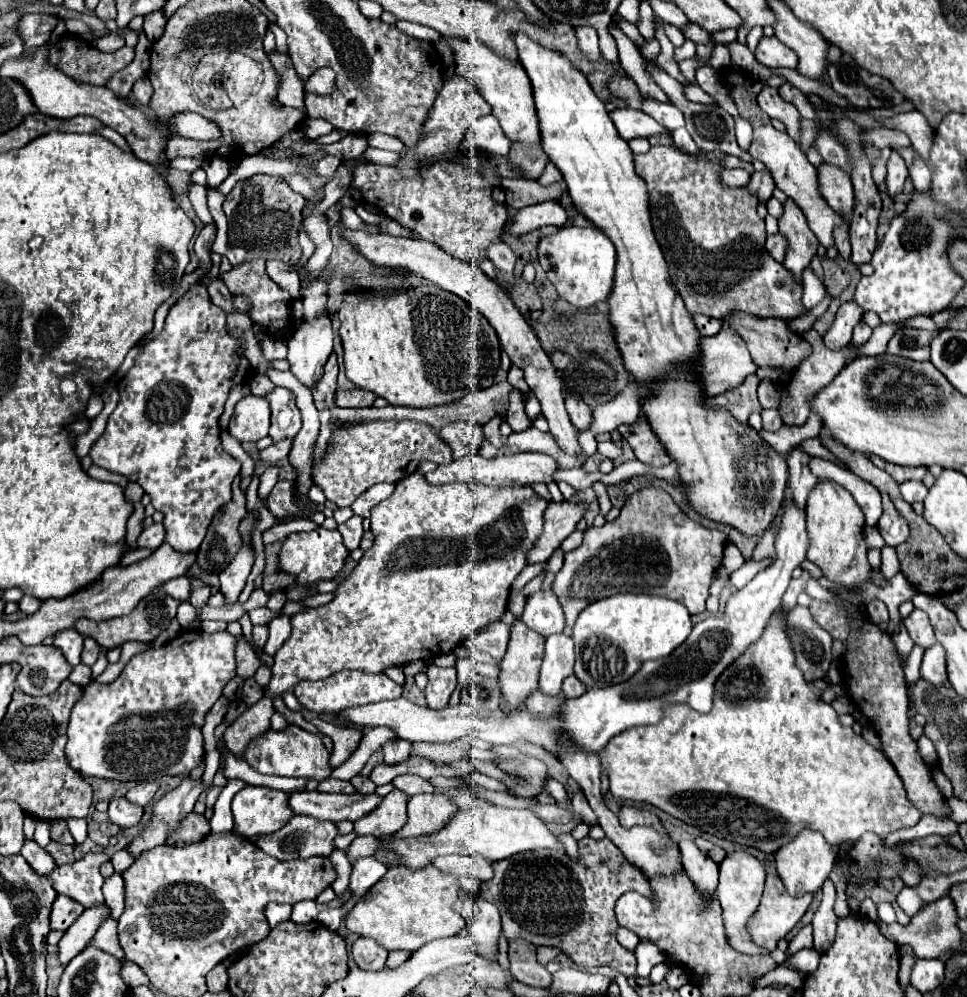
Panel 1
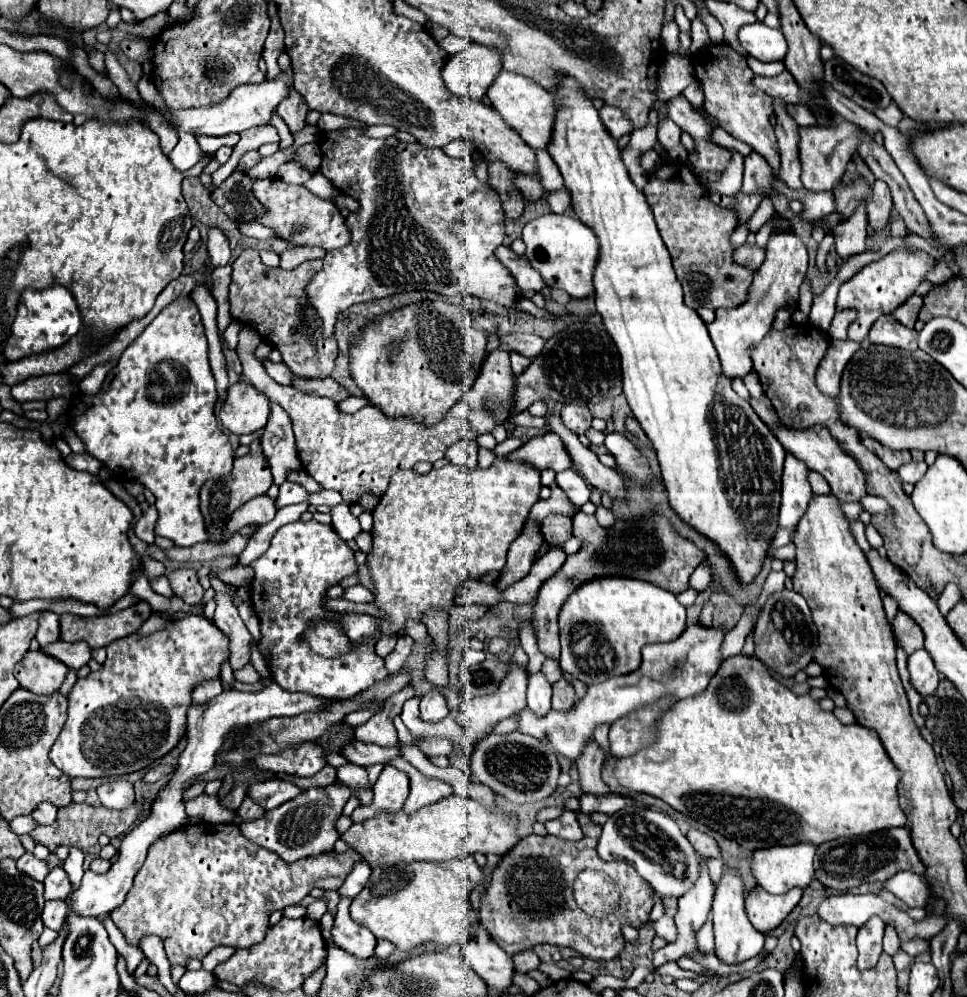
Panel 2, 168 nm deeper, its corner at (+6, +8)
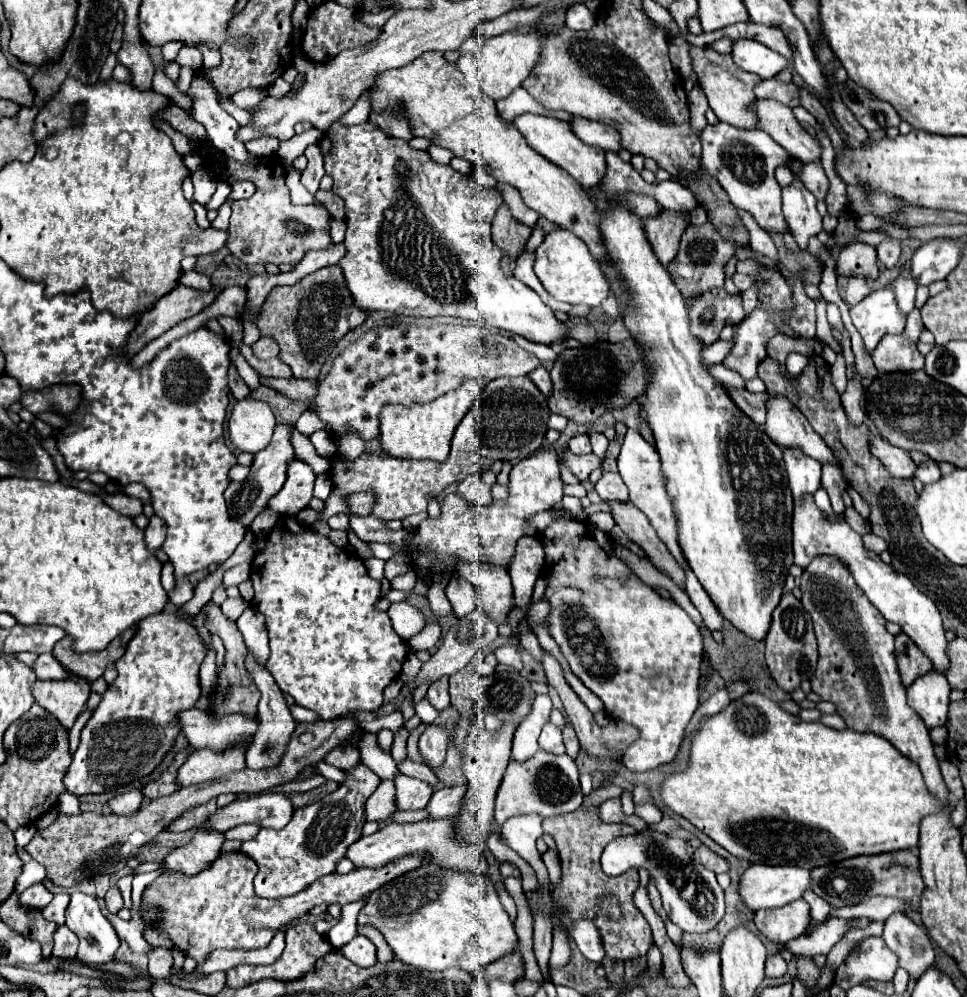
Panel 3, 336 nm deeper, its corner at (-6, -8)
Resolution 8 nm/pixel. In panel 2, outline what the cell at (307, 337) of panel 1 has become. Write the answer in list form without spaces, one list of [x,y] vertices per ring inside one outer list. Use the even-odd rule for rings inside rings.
[[[344,128],[344,130],[336,130],[336,132],[322,132],[320,134],[320,152],[322,152],[322,164],[320,164],[320,172],[336,186],[340,188],[340,192],[352,196],[358,204],[360,210],[356,214],[350,214],[346,218],[346,224],[352,232],[352,242],[344,248],[338,250],[330,250],[324,256],[324,266],[322,270],[310,280],[308,288],[306,288],[306,302],[310,304],[310,308],[314,308],[314,312],[318,314],[318,318],[322,320],[322,338],[330,338],[334,332],[334,322],[336,316],[340,312],[344,312],[346,308],[350,308],[352,304],[358,302],[368,302],[368,300],[376,300],[376,298],[386,298],[392,296],[396,292],[408,292],[408,290],[434,290],[446,296],[456,296],[456,294],[470,294],[470,296],[478,296],[478,298],[486,298],[490,302],[496,302],[500,306],[514,306],[514,300],[518,296],[516,284],[512,280],[512,276],[508,276],[506,268],[498,262],[498,258],[494,256],[494,250],[502,244],[504,240],[504,210],[500,208],[500,196],[496,196],[496,192],[492,192],[492,188],[488,188],[488,184],[480,182],[474,176],[474,164],[466,158],[450,158],[442,152],[442,148],[424,148],[420,144],[404,144],[398,142],[394,136],[390,138],[382,138],[382,140],[374,140],[364,136],[360,130],[356,128]]]

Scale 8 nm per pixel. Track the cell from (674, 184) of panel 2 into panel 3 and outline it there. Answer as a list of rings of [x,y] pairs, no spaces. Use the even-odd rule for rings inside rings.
[[[706,292],[694,298],[692,302],[694,302],[690,308],[692,336],[700,336],[700,340],[704,340],[704,346],[710,346],[720,338],[724,324],[738,324],[744,318],[740,294],[730,296],[726,292],[722,296],[716,292]]]

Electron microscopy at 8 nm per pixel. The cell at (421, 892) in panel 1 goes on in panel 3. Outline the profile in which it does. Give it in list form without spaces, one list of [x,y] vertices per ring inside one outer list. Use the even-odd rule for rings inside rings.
[[[424,864],[374,890],[358,914],[358,924],[370,924],[378,928],[394,956],[420,970],[462,968],[476,972],[482,970],[488,962],[496,962],[498,958],[514,952],[518,944],[514,924],[504,912],[490,878],[478,872],[456,872],[450,868],[440,868],[438,864]]]

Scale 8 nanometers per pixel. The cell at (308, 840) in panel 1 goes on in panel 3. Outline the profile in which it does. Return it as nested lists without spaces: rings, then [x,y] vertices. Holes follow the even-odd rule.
[[[358,764],[346,770],[346,778],[334,792],[294,810],[286,828],[260,828],[252,840],[242,842],[240,852],[248,854],[258,864],[258,874],[254,878],[256,894],[262,898],[292,896],[310,886],[314,880],[332,874],[338,860],[344,858],[348,846],[362,836],[362,826],[366,824],[364,804],[378,784],[380,778],[368,770],[366,764]]]

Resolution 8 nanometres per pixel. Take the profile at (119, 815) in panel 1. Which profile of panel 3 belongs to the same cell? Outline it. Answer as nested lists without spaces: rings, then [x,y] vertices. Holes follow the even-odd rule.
[[[130,790],[130,792],[124,792],[124,794],[114,796],[114,798],[108,802],[108,806],[110,806],[110,810],[112,810],[114,814],[130,816],[130,814],[134,814],[134,812],[140,808],[142,798],[144,798],[144,796],[142,796],[140,790]]]

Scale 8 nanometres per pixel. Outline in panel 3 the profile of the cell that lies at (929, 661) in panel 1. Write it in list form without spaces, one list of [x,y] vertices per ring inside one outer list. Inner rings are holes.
[[[936,670],[920,676],[908,688],[908,704],[912,710],[916,710],[916,714],[924,720],[928,728],[944,726],[948,716],[948,696],[950,684]]]

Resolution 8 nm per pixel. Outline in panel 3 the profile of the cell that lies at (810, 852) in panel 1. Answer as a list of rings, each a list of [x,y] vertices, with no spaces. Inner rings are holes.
[[[752,864],[740,878],[738,894],[752,912],[758,912],[760,908],[780,908],[784,904],[790,904],[790,902],[802,898],[804,890],[808,890],[808,888],[812,888],[812,884],[810,884],[810,870],[806,870],[806,868]]]

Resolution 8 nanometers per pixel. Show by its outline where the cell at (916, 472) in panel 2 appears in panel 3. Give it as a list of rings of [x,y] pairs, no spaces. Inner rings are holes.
[[[924,460],[922,464],[918,464],[916,468],[916,476],[922,480],[922,484],[930,484],[930,482],[936,482],[940,478],[940,468],[938,468],[938,462],[936,460]]]

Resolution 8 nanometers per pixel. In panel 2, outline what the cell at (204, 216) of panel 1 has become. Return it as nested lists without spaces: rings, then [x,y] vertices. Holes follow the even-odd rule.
[[[212,226],[208,230],[208,242],[206,242],[208,254],[210,254],[210,262],[214,266],[226,266],[230,260],[230,246],[228,246],[228,238],[222,234],[220,228]]]

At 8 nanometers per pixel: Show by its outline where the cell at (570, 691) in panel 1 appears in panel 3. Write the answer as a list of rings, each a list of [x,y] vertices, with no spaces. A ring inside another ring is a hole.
[[[566,724],[566,728],[564,728],[564,746],[566,746],[566,754],[570,756],[570,758],[576,758],[578,756],[578,752],[580,752],[580,744],[578,744],[578,738],[576,738],[576,732],[574,732],[574,728],[570,726],[570,724]]]

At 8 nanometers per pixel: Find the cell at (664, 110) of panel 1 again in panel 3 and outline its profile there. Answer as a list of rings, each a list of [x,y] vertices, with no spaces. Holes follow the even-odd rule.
[[[718,122],[702,130],[702,162],[704,168],[718,178],[722,188],[728,192],[732,204],[748,212],[756,224],[770,234],[786,234],[788,226],[782,216],[782,188],[774,178],[776,166],[788,160],[788,152],[776,144],[762,130],[742,130],[732,124]]]

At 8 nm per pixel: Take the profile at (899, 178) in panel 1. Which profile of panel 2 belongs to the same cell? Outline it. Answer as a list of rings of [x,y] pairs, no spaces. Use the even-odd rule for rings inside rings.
[[[876,180],[876,184],[872,186],[872,198],[866,202],[870,228],[872,228],[872,230],[882,230],[882,228],[886,228],[892,208],[894,208],[894,206],[892,206],[890,188],[888,188],[882,180]]]

